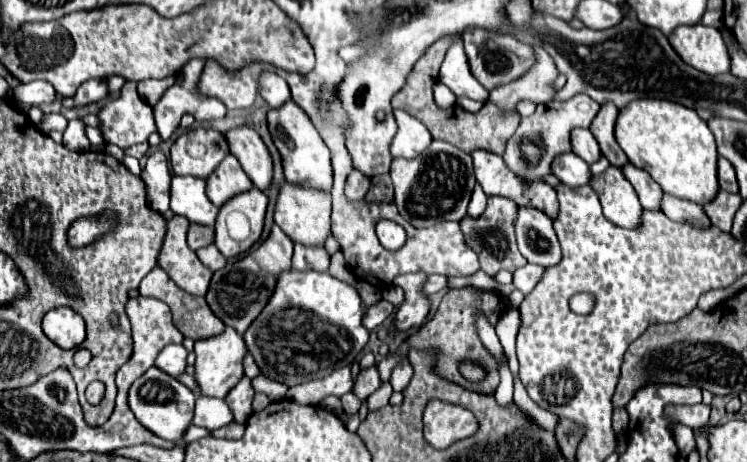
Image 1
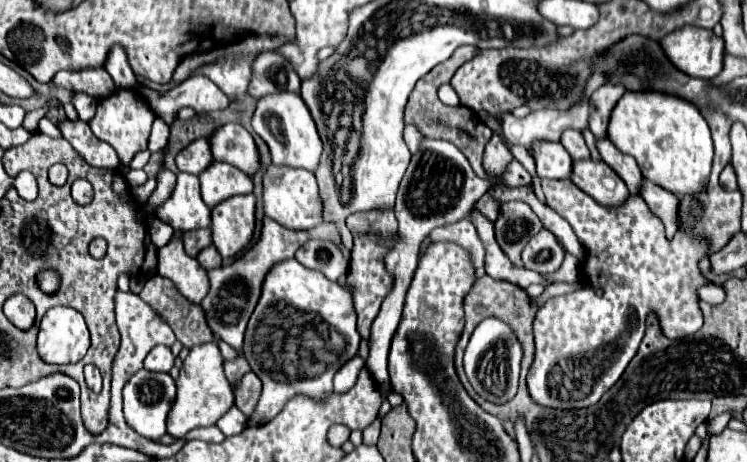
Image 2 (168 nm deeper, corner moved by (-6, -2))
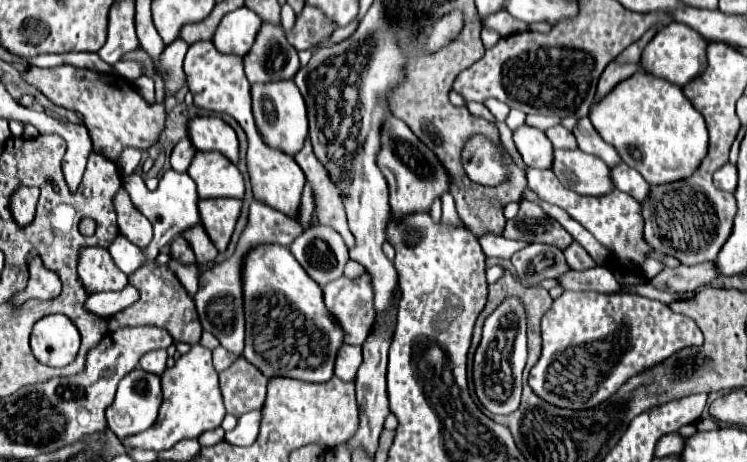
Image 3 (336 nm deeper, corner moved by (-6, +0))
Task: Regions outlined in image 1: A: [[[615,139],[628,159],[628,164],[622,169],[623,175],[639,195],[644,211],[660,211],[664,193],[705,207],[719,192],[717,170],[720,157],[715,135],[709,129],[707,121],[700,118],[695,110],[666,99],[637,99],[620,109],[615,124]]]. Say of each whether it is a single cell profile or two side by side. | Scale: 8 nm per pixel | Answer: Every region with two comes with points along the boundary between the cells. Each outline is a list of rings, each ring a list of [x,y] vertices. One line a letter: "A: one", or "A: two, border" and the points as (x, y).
A: two, border (628, 163), (630, 162), (644, 169), (664, 192)

